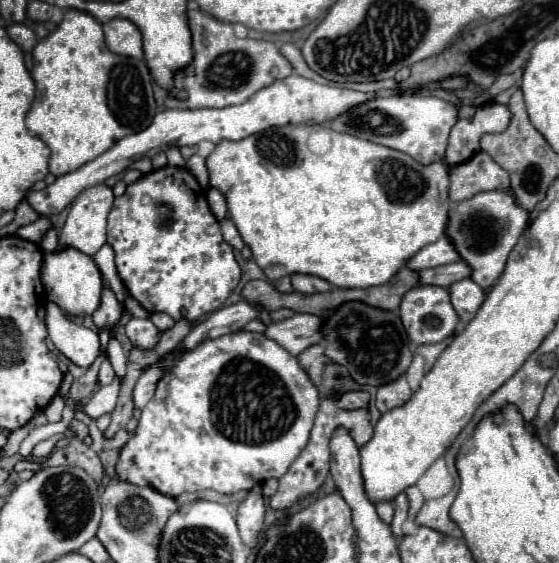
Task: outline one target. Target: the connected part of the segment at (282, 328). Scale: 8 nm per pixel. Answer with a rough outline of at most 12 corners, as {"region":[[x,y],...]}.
{"region":[[300,312],[264,334],[290,354],[324,342],[324,320]]}

